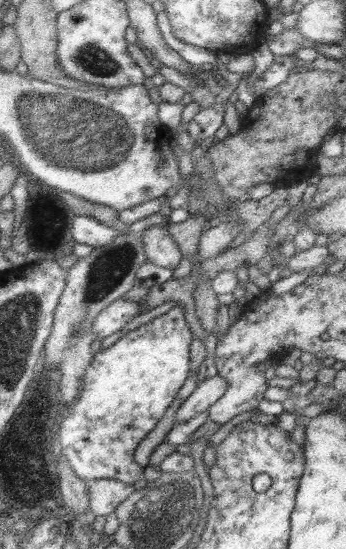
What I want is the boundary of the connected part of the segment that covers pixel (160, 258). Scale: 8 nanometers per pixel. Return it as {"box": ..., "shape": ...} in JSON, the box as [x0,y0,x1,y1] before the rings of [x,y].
{"box":[140,224,182,270],"shape":[[[163,224],[144,227],[140,240],[147,262],[173,270],[182,258],[174,237]]]}

